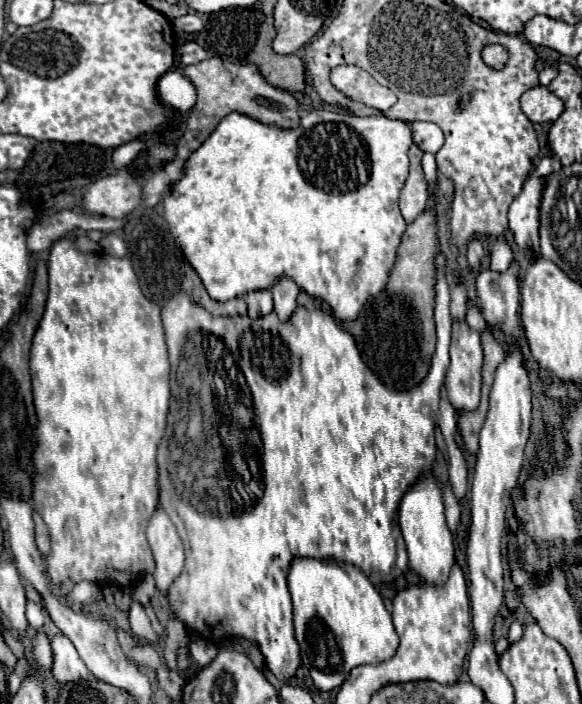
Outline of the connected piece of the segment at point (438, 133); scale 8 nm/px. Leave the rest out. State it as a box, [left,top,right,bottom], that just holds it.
[408,122,444,154]

